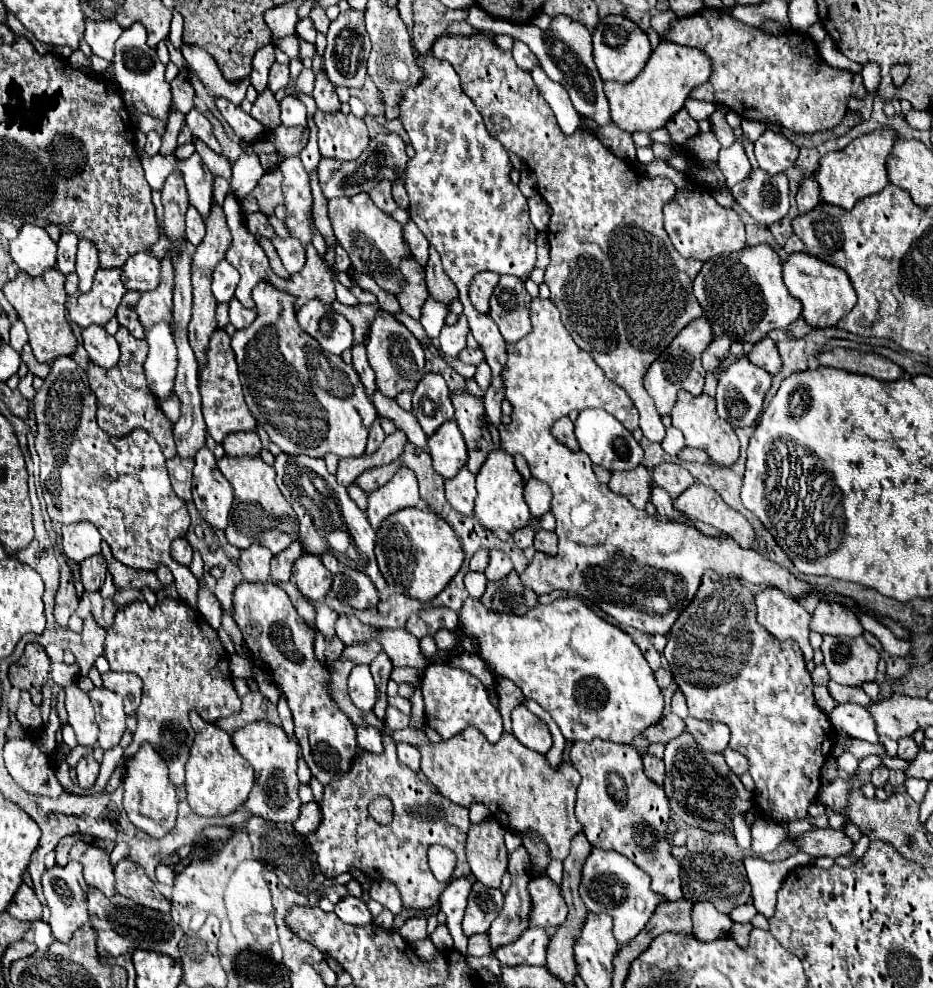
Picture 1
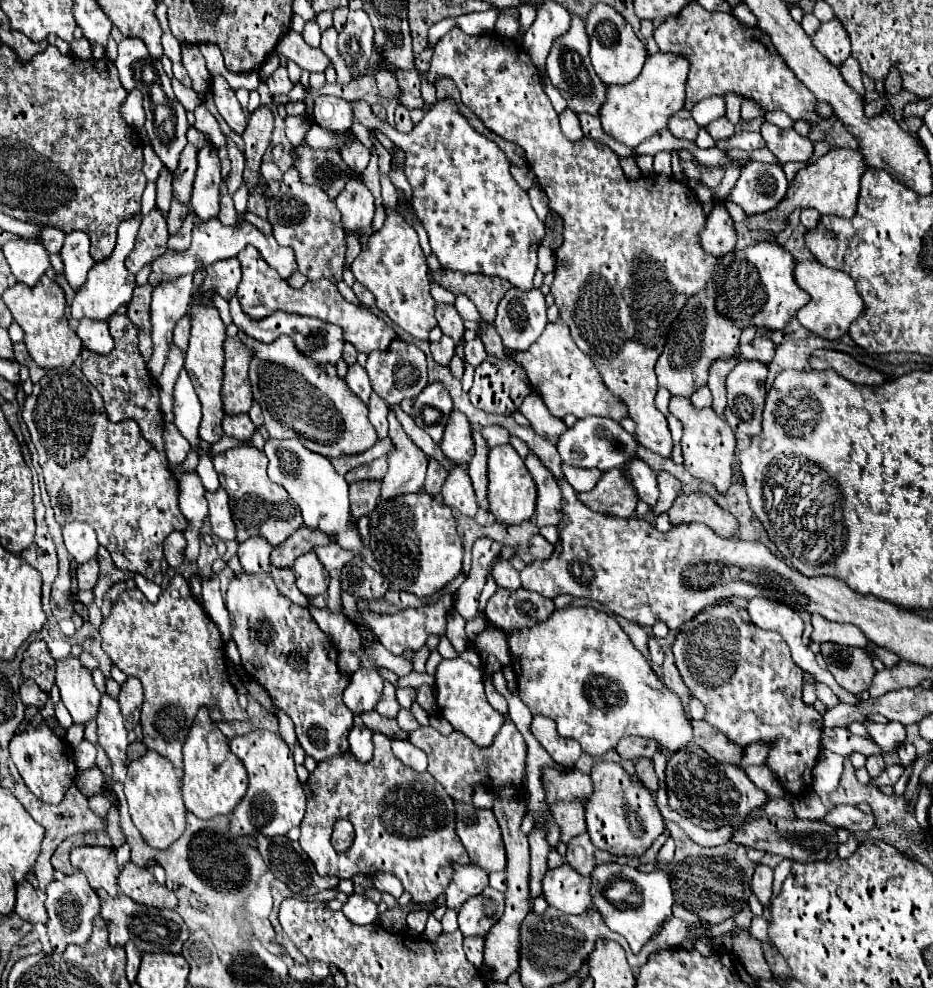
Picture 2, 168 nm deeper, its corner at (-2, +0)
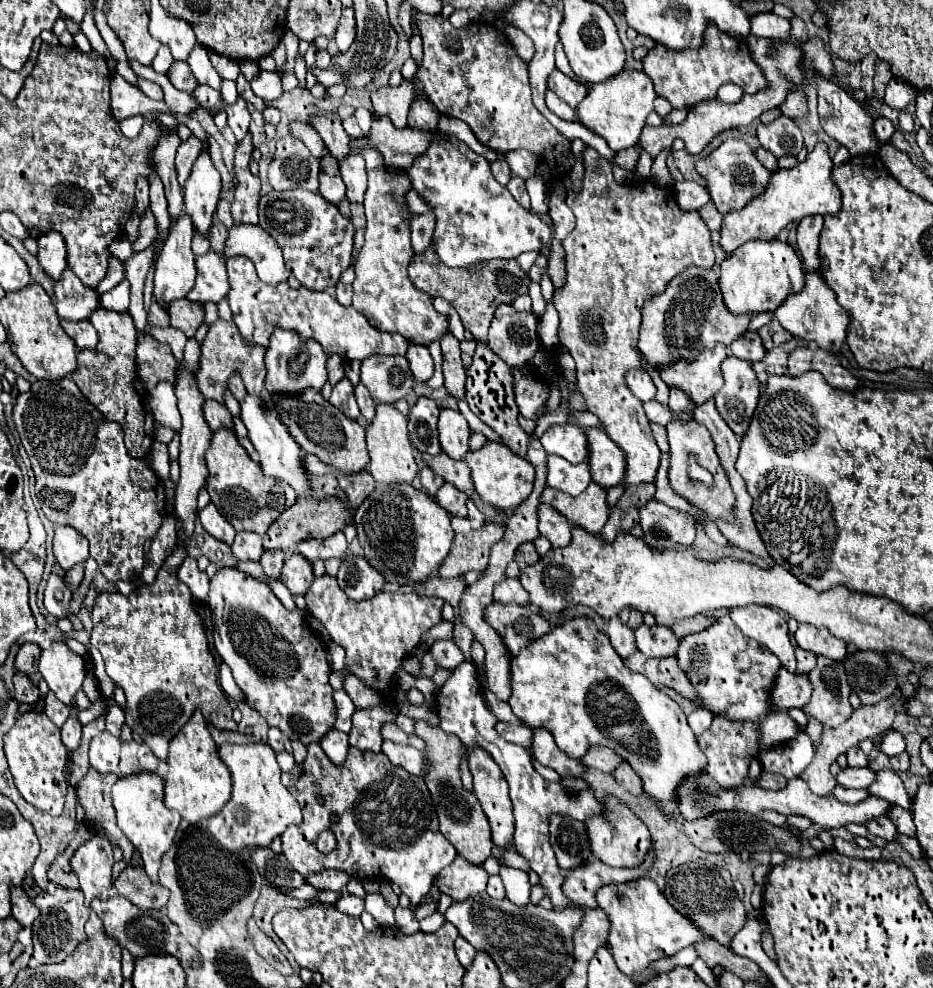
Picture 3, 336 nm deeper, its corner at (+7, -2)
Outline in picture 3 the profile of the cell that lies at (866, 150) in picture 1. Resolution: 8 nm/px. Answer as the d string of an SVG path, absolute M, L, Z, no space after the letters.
M817 143L815 149L807 155L803 163L799 163L793 169L781 169L771 175L771 181L761 193L761 197L755 197L745 205L741 211L729 211L723 217L721 225L721 239L719 245L725 251L725 255L733 255L737 247L751 239L775 239L781 229L785 229L793 221L801 221L807 215L827 215L837 213L841 209L841 193L837 185L831 179L833 161L827 153L825 143Z

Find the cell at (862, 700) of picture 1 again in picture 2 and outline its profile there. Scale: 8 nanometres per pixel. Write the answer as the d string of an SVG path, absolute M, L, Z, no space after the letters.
M818 683L818 699L820 699L826 707L834 707L834 705L840 703L840 699L836 697L836 693L834 693L828 685L824 685L824 683Z

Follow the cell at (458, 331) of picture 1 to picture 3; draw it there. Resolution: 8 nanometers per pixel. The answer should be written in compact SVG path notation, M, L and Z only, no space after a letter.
M409 345L405 357L409 361L409 369L415 381L427 381L433 375L433 359L429 349L421 345Z

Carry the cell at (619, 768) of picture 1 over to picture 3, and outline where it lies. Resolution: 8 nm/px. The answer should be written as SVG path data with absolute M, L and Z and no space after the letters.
M609 795L609 799L607 799L603 815L589 817L585 821L585 827L589 833L589 843L591 843L593 855L597 859L601 859L605 865L627 867L627 869L639 867L651 849L651 837L649 837L649 831L645 829L645 825L641 821L637 821L633 811L627 809L623 803L619 803L613 795Z

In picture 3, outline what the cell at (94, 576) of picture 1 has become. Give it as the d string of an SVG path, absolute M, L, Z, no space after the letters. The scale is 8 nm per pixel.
M81 563L75 565L75 567L71 567L71 569L65 573L65 577L63 577L65 585L67 585L71 591L77 589L77 585L81 583L81 579L83 579L83 565L81 565Z

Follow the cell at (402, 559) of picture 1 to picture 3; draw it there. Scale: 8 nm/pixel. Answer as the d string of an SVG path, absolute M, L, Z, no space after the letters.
M411 483L377 485L361 507L357 507L355 527L359 543L365 549L365 559L385 577L385 581L401 587L423 583L429 575L437 573L453 543L449 511L441 509L433 497Z

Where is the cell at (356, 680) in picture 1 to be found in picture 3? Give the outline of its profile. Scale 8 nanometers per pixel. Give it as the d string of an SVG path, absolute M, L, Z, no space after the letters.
M343 689L333 693L333 701L335 701L335 723L333 723L333 729L349 733L351 715L355 711L355 705L353 705L353 701L349 699L349 695Z

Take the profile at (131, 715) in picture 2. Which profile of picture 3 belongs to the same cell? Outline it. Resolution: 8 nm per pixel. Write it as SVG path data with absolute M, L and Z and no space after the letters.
M113 705L113 707L109 709L107 717L105 717L105 725L107 725L107 731L109 731L111 735L119 737L123 723L125 723L125 713L123 713L123 711L121 711L117 705Z

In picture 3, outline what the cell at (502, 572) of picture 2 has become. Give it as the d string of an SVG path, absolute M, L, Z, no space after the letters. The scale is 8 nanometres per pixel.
M503 579L493 589L493 601L529 605L529 593L521 587L521 583L517 579Z

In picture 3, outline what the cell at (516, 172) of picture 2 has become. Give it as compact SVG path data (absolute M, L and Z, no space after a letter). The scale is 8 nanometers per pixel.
M495 161L495 163L491 163L491 173L493 173L493 177L501 183L501 185L507 185L507 181L509 181L509 173L511 173L511 169L509 169L509 165L505 163L505 161Z

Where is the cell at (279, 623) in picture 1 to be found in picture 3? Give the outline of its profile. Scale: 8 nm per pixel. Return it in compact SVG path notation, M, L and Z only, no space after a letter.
M221 567L213 575L209 589L209 607L213 611L217 627L215 649L231 667L233 677L239 689L245 693L245 701L249 703L249 707L257 709L269 725L279 727L289 739L303 741L305 745L319 741L333 727L335 721L333 689L329 685L331 669L325 659L325 645L309 629L305 613L301 609L285 609L265 583L253 579L251 575L245 575L235 567Z

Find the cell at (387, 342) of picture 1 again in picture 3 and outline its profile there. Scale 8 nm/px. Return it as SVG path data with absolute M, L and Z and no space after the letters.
M371 355L361 361L361 383L379 403L395 403L413 389L413 377L405 357Z

